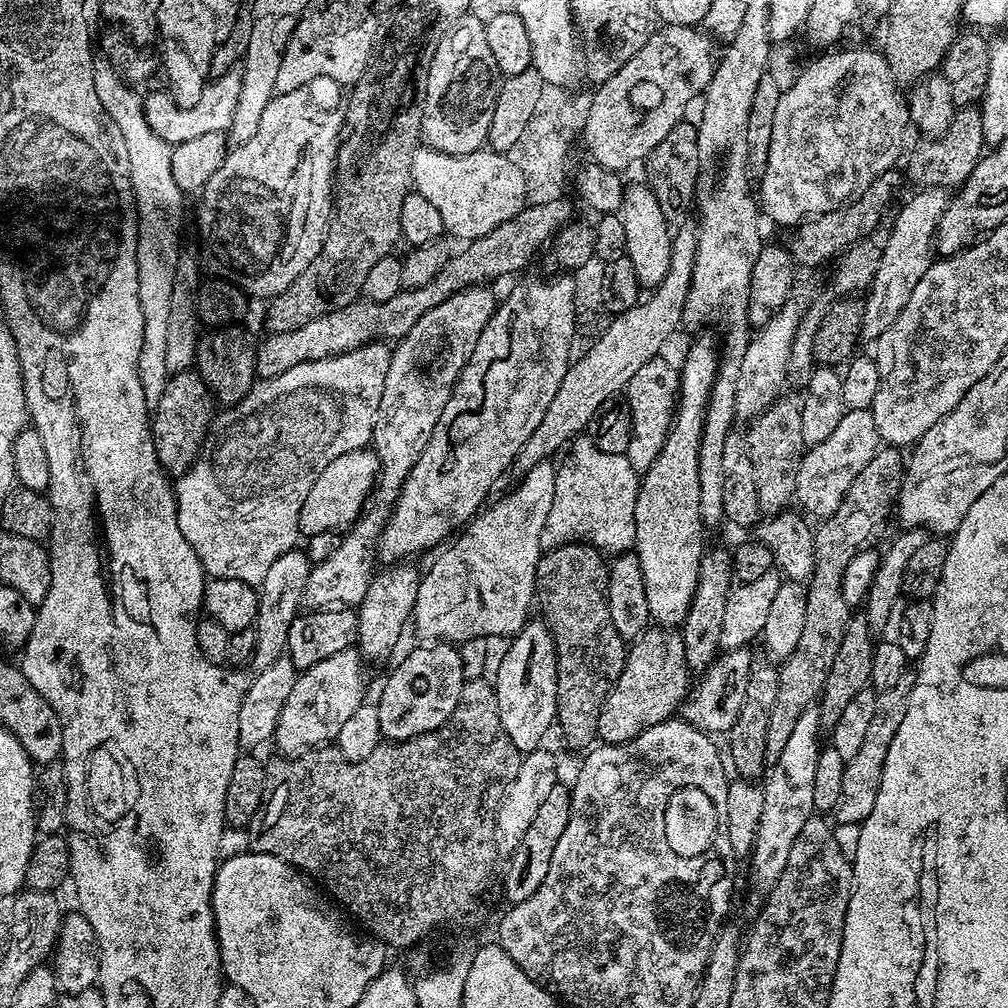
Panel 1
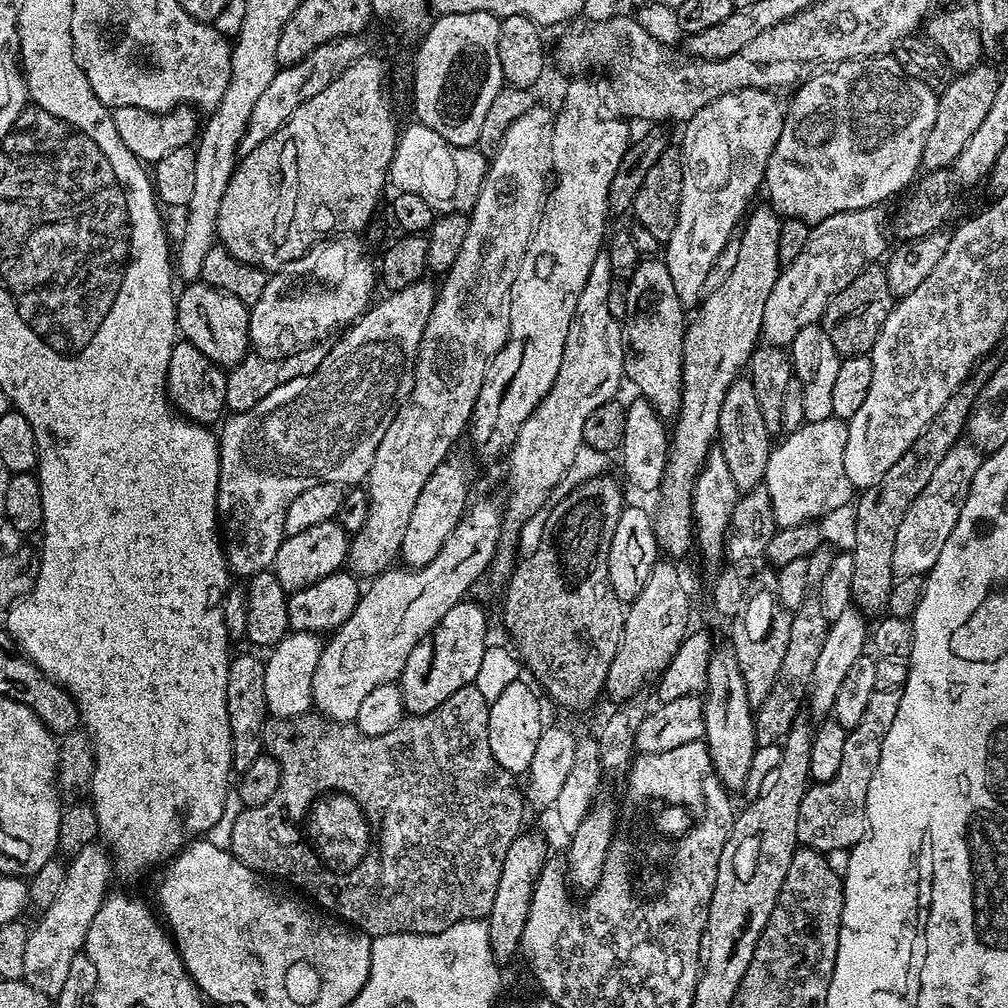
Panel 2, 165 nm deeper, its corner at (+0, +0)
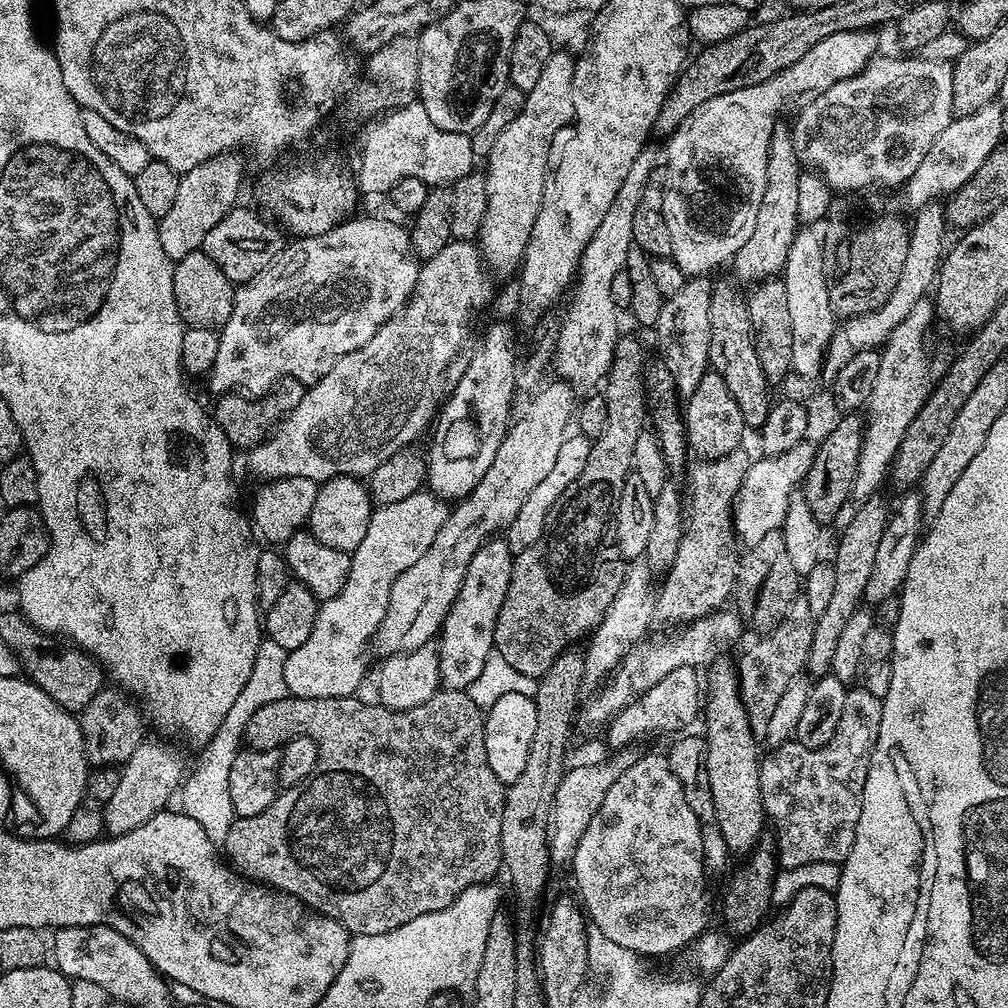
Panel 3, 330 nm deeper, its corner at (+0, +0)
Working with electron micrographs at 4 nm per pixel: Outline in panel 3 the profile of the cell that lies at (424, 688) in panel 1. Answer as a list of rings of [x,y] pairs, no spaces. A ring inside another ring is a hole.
[[[489,538],[470,558],[462,586],[438,633],[440,682],[444,688],[468,689],[486,665],[487,656],[494,652],[494,626],[510,586],[513,559],[504,538]]]

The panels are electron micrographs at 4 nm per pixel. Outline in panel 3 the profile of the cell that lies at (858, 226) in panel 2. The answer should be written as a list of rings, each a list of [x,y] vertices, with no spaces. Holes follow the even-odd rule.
[[[992,101],[976,110],[974,114],[953,117],[952,122],[938,134],[930,150],[926,150],[926,158],[910,174],[910,178],[902,185],[904,191],[904,204],[911,210],[925,208],[941,197],[947,198],[957,192],[968,179],[975,174],[990,158],[990,154],[1003,141],[1003,132],[1006,126],[1002,122],[1003,109],[999,101]]]

